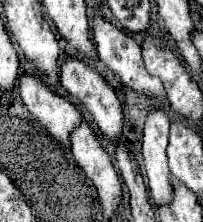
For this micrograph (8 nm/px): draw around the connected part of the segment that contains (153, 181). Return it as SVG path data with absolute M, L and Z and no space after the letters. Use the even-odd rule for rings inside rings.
M162 109L150 111L144 121L142 155L144 155L150 195L156 205L166 205L168 199L172 199L168 159L164 155L168 145L168 127L170 127L170 121Z

